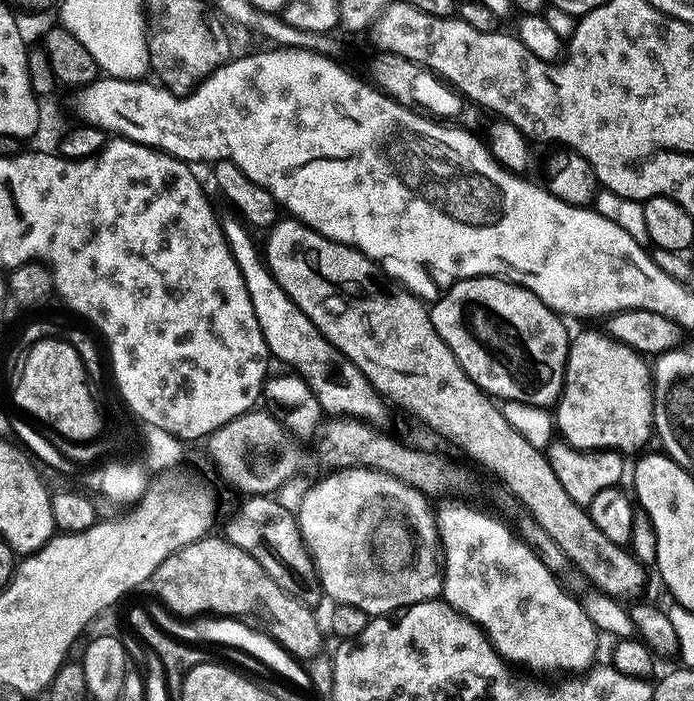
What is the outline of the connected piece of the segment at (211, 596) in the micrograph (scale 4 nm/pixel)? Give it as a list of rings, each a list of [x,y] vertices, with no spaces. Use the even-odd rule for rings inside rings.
[[[216,534],[191,543],[182,550],[174,551],[155,570],[150,586],[161,604],[180,618],[219,616],[246,618],[252,614],[260,619],[259,627],[273,639],[284,645],[286,651],[297,660],[307,662],[319,655],[324,636],[316,621],[315,611],[288,592],[266,573],[254,556],[234,546],[227,537]]]

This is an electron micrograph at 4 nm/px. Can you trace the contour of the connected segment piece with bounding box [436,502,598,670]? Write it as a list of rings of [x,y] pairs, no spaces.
[[[448,502],[441,508],[444,509],[436,512],[436,528],[440,531],[442,549],[444,603],[473,620],[488,635],[496,652],[509,662],[532,668],[587,670],[593,667],[597,659],[596,626],[586,616],[581,601],[558,579],[557,573],[540,561],[539,552],[525,544],[499,515],[487,516],[476,508],[467,508],[464,502]]]

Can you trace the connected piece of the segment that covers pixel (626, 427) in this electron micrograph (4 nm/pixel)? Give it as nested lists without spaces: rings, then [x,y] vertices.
[[[607,331],[600,332],[580,332],[571,337],[568,346],[568,357],[566,358],[566,374],[564,375],[564,389],[559,400],[554,405],[554,428],[557,433],[562,435],[563,443],[574,446],[575,448],[583,448],[585,450],[611,450],[621,454],[629,454],[628,452],[639,453],[644,443],[648,439],[653,439],[654,425],[652,423],[652,368],[649,361],[640,353],[636,352],[630,346],[626,346],[622,342],[618,342],[613,336],[608,335]]]

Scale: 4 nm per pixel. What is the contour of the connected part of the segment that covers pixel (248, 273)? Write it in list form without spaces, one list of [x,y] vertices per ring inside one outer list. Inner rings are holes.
[[[235,215],[232,216],[223,217],[224,237],[234,254],[234,262],[238,262],[238,270],[242,270],[242,282],[246,282],[250,303],[254,306],[254,315],[258,317],[258,326],[262,326],[262,338],[266,338],[269,353],[275,359],[277,356],[282,363],[289,364],[292,367],[289,369],[306,381],[314,398],[318,398],[321,410],[329,417],[361,420],[371,426],[382,425],[384,415],[390,411],[384,397],[374,390],[366,374],[362,374],[350,358],[346,358],[326,337],[320,335],[314,322],[298,310],[286,290],[278,286],[268,271],[261,249],[252,241],[253,233]]]

